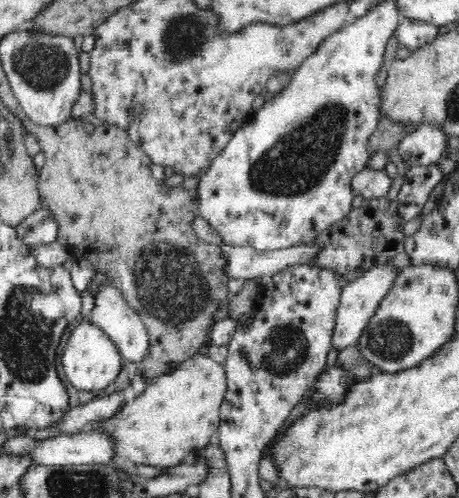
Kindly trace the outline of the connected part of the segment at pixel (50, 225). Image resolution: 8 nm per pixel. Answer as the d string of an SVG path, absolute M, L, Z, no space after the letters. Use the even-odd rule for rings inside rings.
M40 206L15 228L20 240L28 246L55 242L59 238L60 222L51 208Z

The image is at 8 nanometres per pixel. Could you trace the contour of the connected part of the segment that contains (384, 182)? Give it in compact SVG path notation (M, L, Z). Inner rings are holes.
M365 167L362 172L356 174L356 178L352 178L353 192L365 200L385 200L390 192L392 180L384 170Z

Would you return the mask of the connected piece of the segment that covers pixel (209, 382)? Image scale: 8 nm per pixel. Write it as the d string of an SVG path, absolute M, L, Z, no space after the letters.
M205 351L184 359L172 374L149 382L146 389L126 402L126 406L98 428L116 437L116 456L134 464L167 469L195 455L203 454L208 445L218 441L220 406L228 392L224 363L216 362Z

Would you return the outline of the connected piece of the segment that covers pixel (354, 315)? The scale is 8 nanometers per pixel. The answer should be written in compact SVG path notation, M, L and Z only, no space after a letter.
M390 261L382 265L372 266L370 270L364 272L360 277L352 279L344 285L336 314L336 327L334 328L332 345L333 350L340 351L345 346L356 343L362 337L364 330L370 323L370 319L376 314L380 302L384 300L384 296L386 296L388 291L394 286L398 276L398 268L394 266L394 262Z

